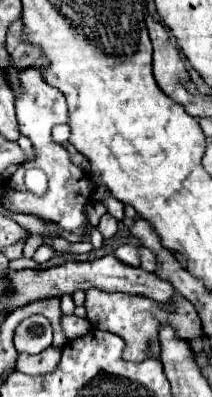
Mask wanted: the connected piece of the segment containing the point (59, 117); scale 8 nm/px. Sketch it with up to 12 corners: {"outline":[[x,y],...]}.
{"outline":[[40,71],[20,75],[20,133],[52,141],[68,115],[66,99]]}

